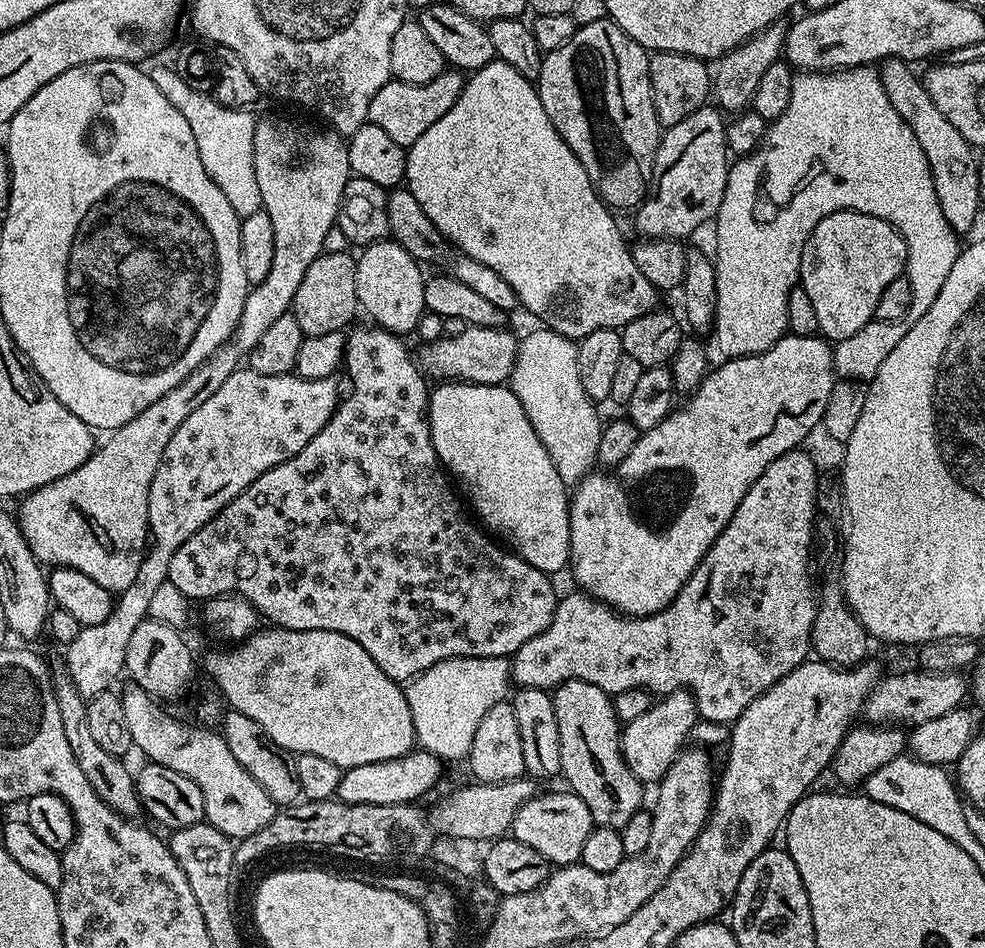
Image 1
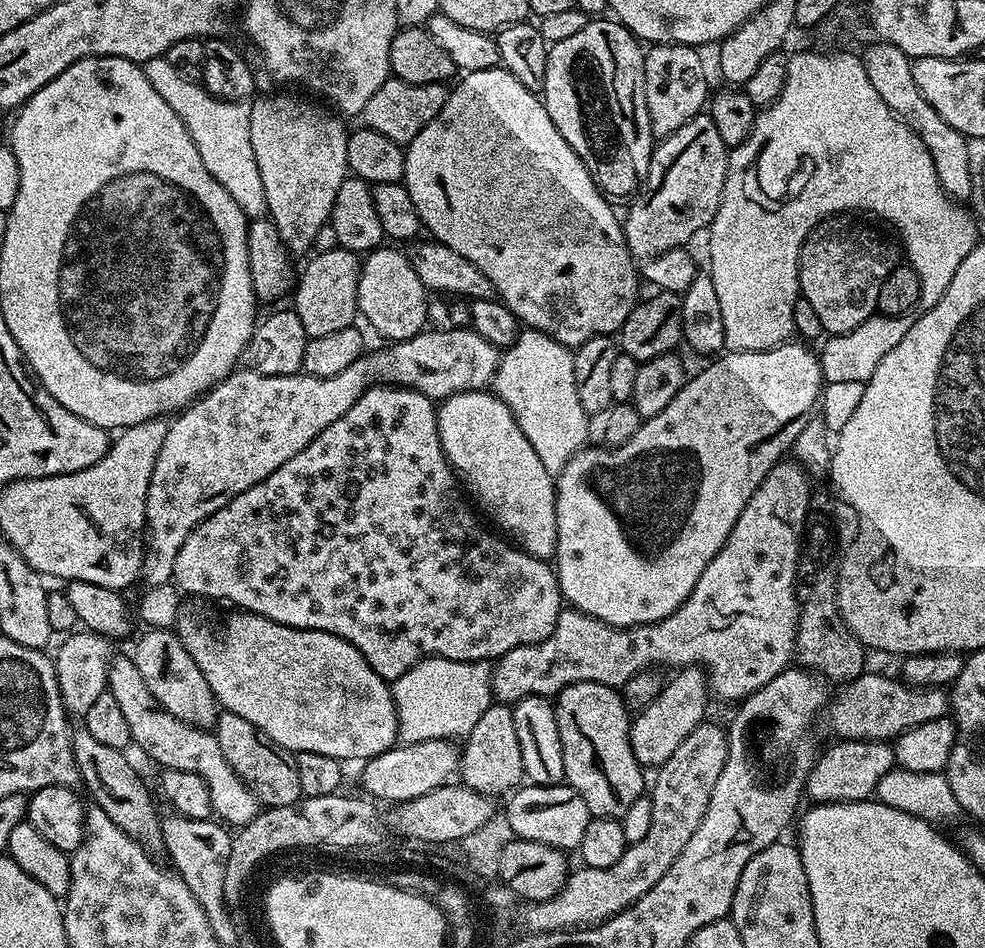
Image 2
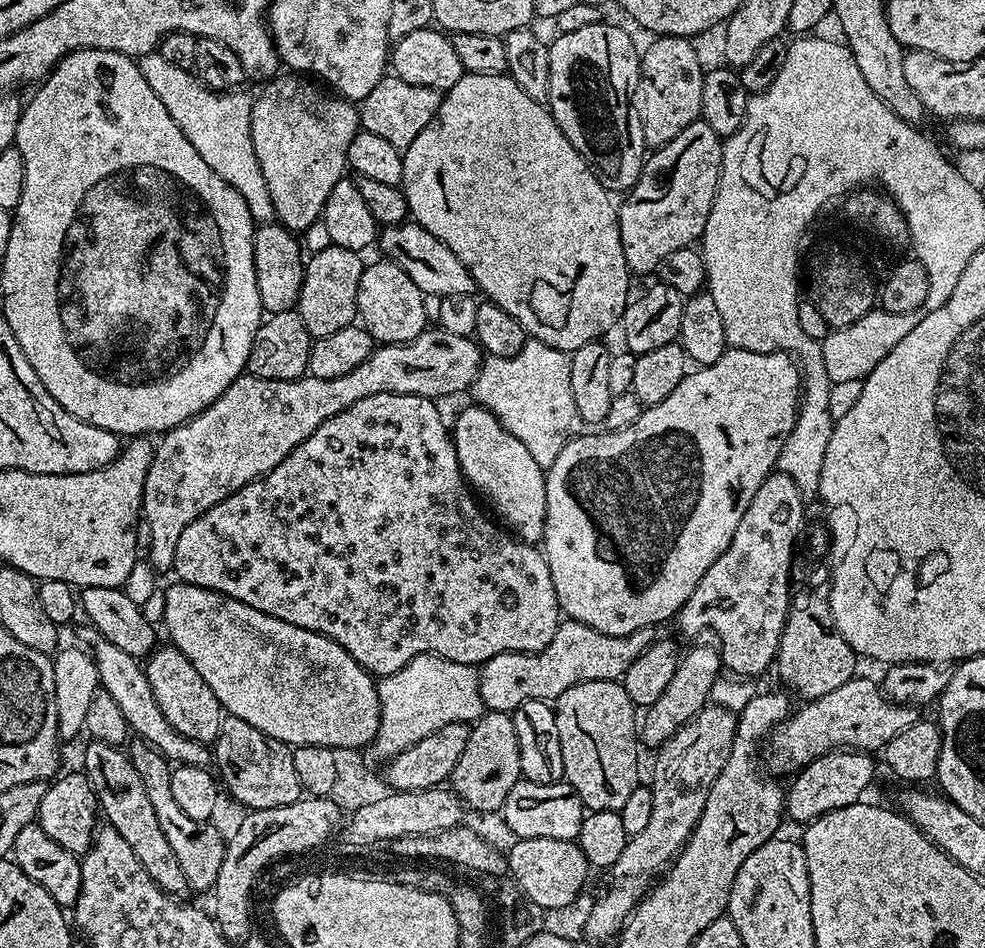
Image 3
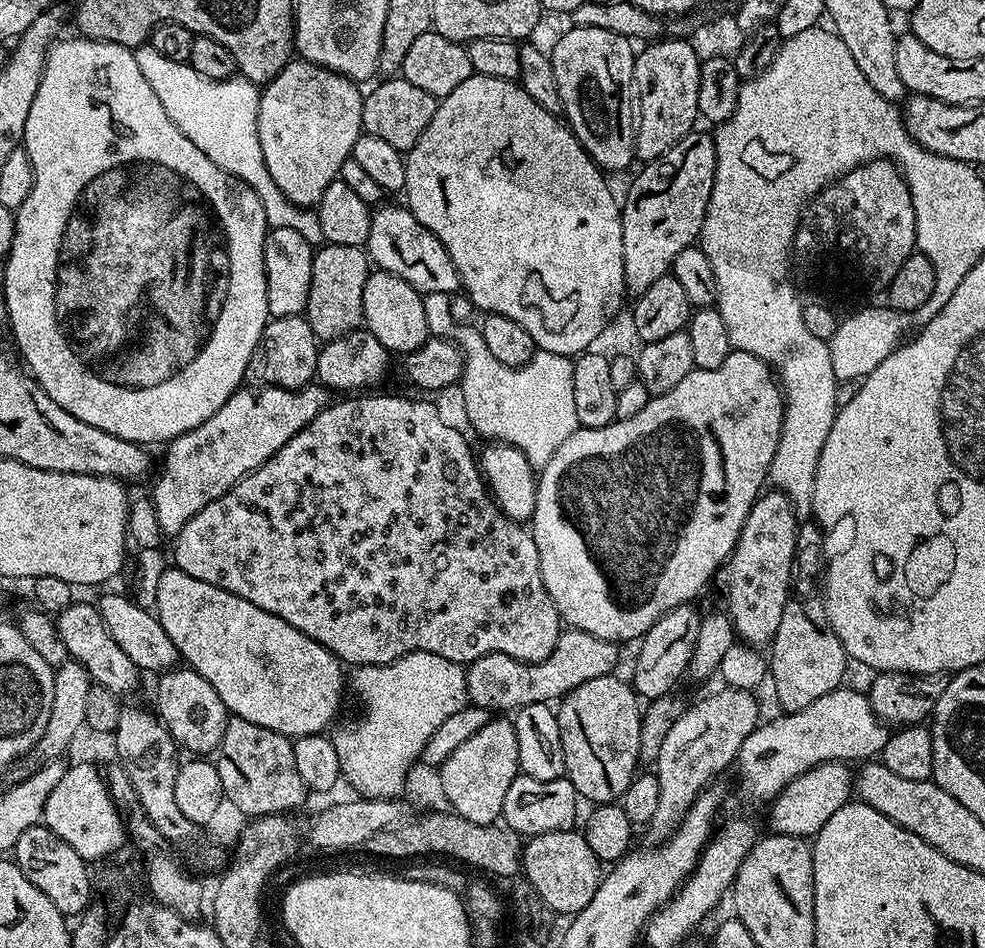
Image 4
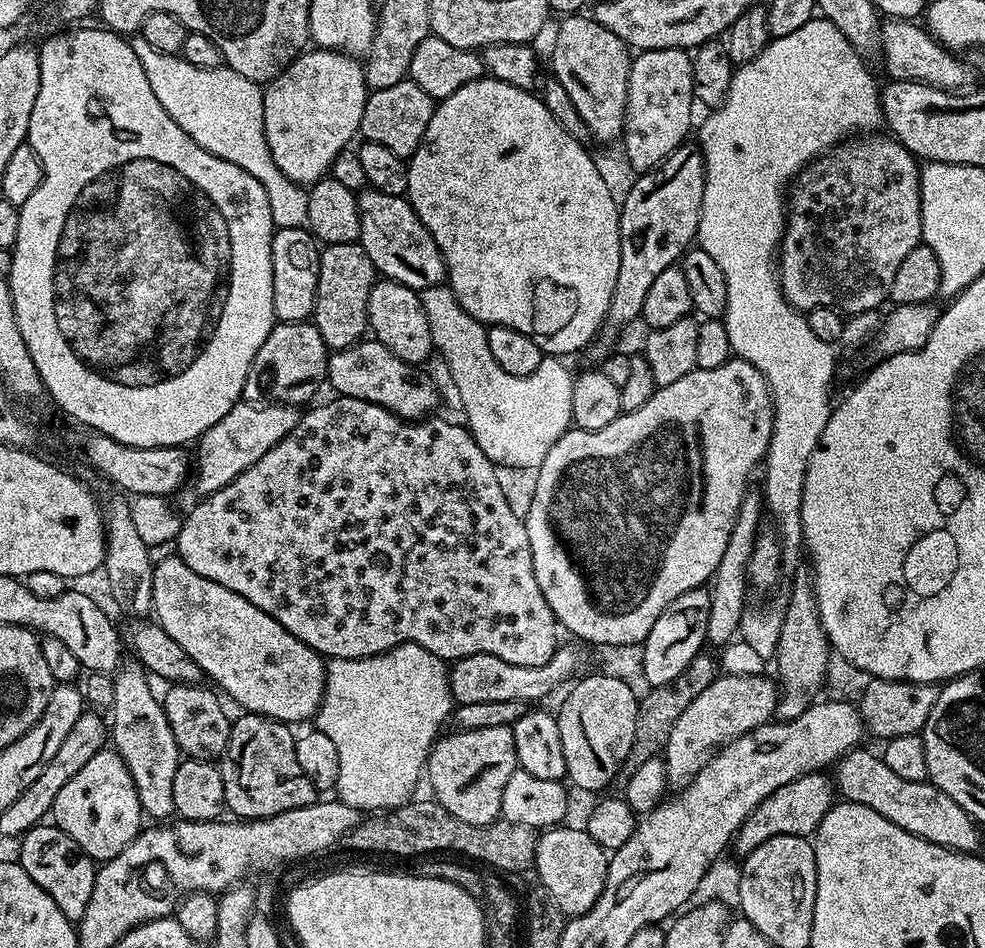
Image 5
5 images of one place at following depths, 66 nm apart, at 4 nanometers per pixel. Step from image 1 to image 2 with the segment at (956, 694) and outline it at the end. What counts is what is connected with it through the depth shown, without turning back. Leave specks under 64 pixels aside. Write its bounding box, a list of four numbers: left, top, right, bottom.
[826,670,950,741]

